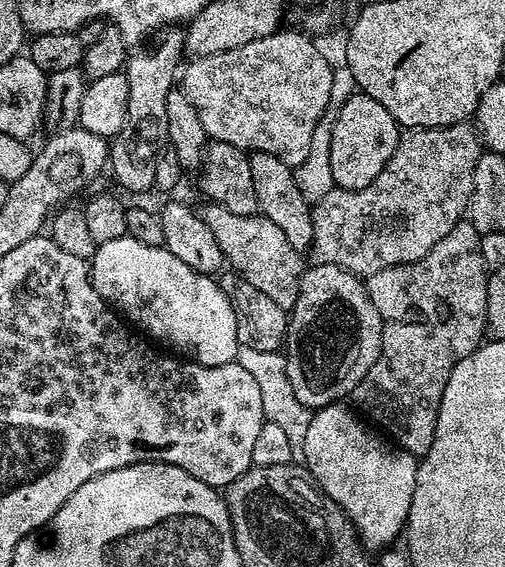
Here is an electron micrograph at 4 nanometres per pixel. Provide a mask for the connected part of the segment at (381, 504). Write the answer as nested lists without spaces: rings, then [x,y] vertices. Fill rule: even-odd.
[[[339,402],[329,404],[312,415],[309,430],[305,430],[303,460],[306,468],[311,471],[312,478],[319,485],[319,489],[329,498],[333,498],[333,502],[337,502],[337,506],[341,506],[341,510],[351,519],[363,547],[368,550],[374,548],[383,550],[395,543],[404,531],[413,502],[413,490],[417,482],[419,465],[416,457],[411,453],[404,452],[398,446],[392,446],[386,439],[378,440],[370,432],[372,429],[350,407],[347,409],[342,408],[343,406]]]

